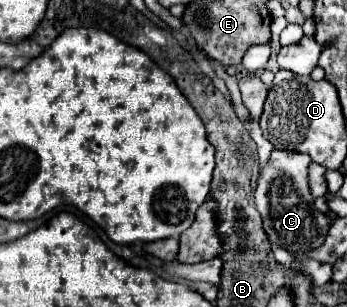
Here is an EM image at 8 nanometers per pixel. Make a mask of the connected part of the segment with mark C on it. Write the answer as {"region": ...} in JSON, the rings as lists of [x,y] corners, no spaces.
{"region":[[[274,149],[268,163],[262,167],[258,177],[258,187],[254,193],[256,209],[264,221],[264,233],[270,243],[290,251],[290,253],[310,253],[318,249],[326,241],[326,233],[330,229],[330,221],[324,213],[314,207],[314,197],[308,187],[308,165],[310,157],[294,151],[278,151]]]}

